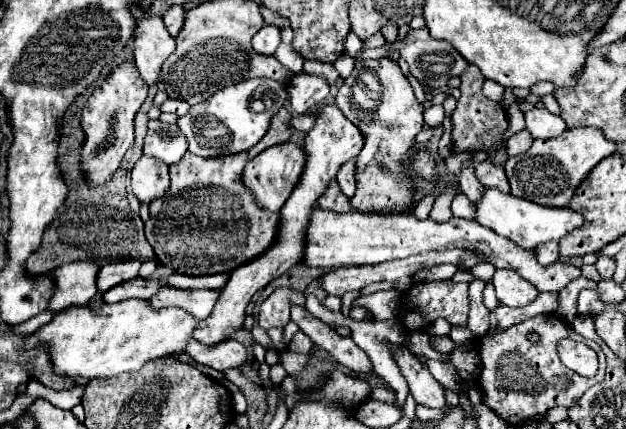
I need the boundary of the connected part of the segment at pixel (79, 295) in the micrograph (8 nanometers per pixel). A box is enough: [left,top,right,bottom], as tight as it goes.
[49,260,97,310]

